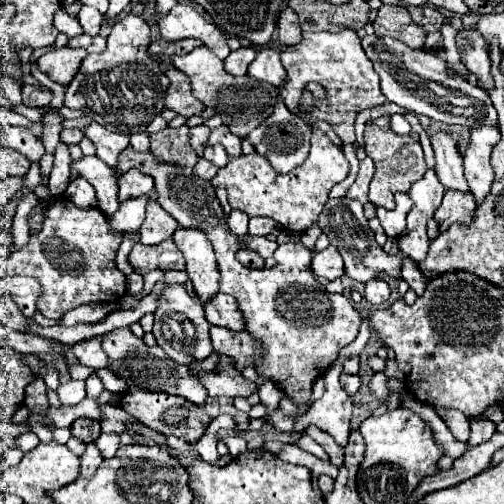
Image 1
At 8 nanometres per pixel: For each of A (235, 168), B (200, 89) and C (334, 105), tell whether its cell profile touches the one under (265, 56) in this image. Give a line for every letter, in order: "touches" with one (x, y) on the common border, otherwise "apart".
A: apart
B: touches (262, 81)
C: touches (282, 63)

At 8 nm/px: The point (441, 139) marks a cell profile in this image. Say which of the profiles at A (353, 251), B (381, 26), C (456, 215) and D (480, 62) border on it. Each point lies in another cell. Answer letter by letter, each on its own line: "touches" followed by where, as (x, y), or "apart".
A: apart
B: apart
C: touches (457, 190)
D: apart

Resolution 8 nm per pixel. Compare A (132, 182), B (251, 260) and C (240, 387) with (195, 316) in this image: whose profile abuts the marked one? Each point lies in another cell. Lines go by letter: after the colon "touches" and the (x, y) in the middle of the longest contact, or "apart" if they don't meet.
A: apart
B: apart
C: touches (201, 360)

